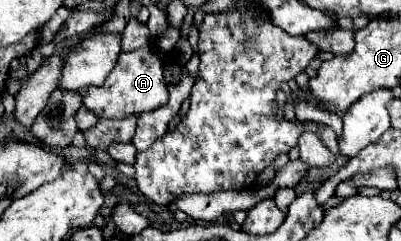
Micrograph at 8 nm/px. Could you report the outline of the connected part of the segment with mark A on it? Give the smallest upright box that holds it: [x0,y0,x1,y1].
[84,49,168,119]

